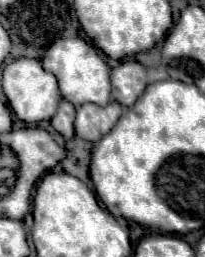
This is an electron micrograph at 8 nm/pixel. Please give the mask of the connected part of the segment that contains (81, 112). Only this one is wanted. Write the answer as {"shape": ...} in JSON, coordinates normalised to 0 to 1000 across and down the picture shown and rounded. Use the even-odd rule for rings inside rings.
{"shape":[[[551,393],[522,416],[483,416],[463,401],[415,401],[376,416],[376,455],[366,455],[366,518],[395,541],[424,549],[483,549],[502,518],[522,518],[580,455],[580,409]],[[561,440],[561,447],[551,447]]]}

